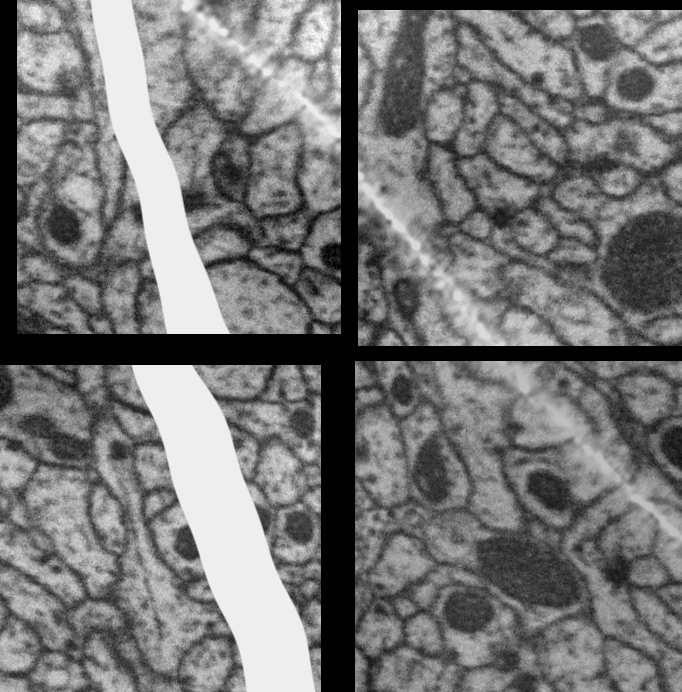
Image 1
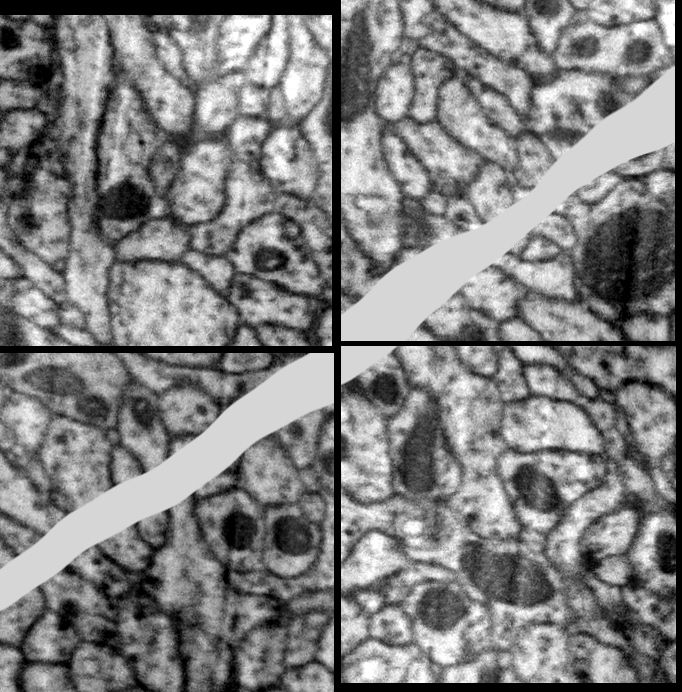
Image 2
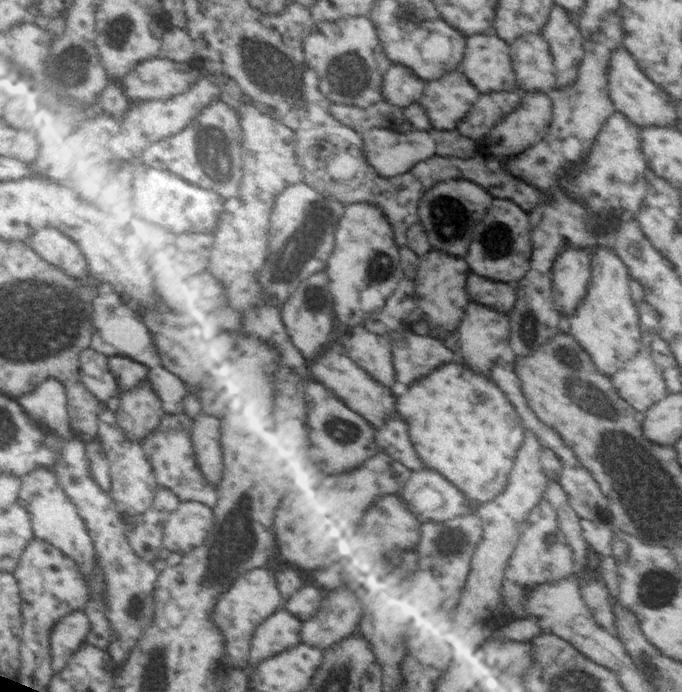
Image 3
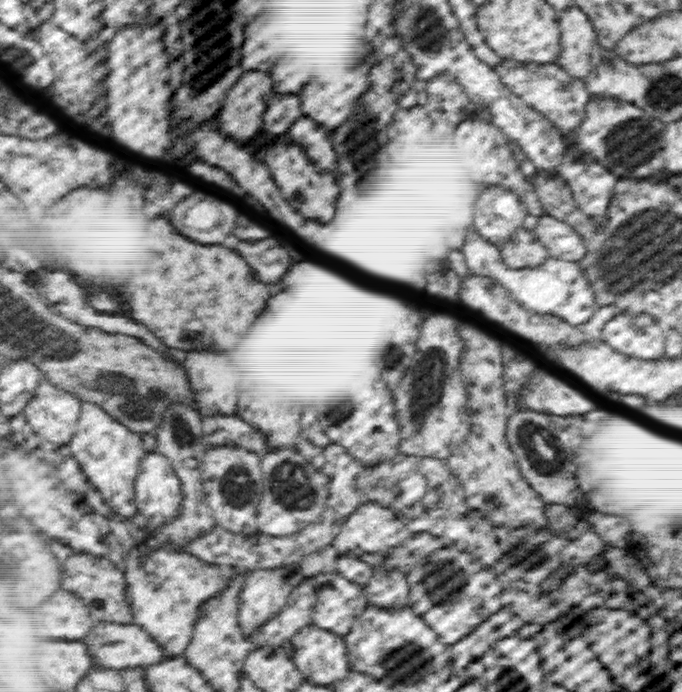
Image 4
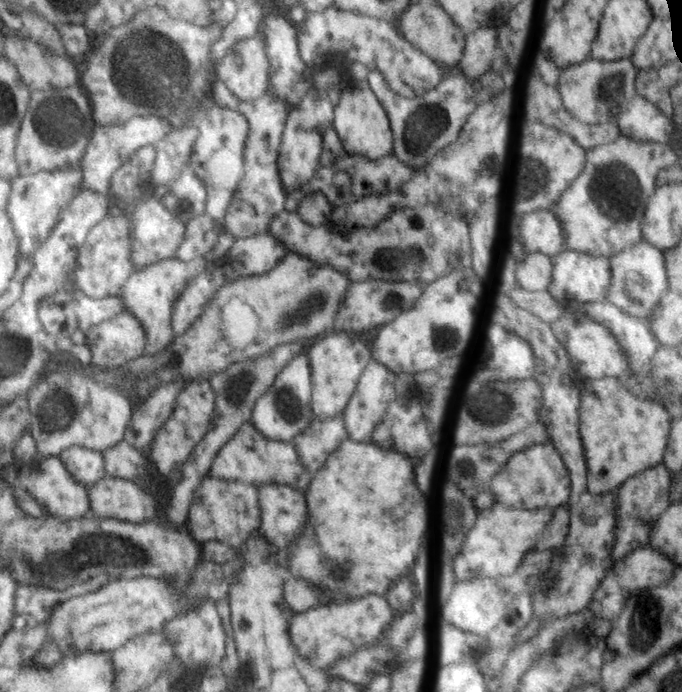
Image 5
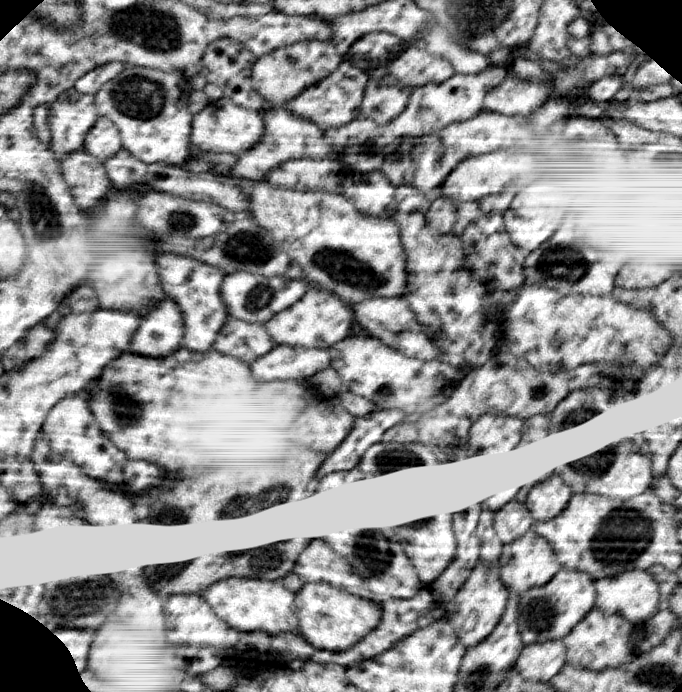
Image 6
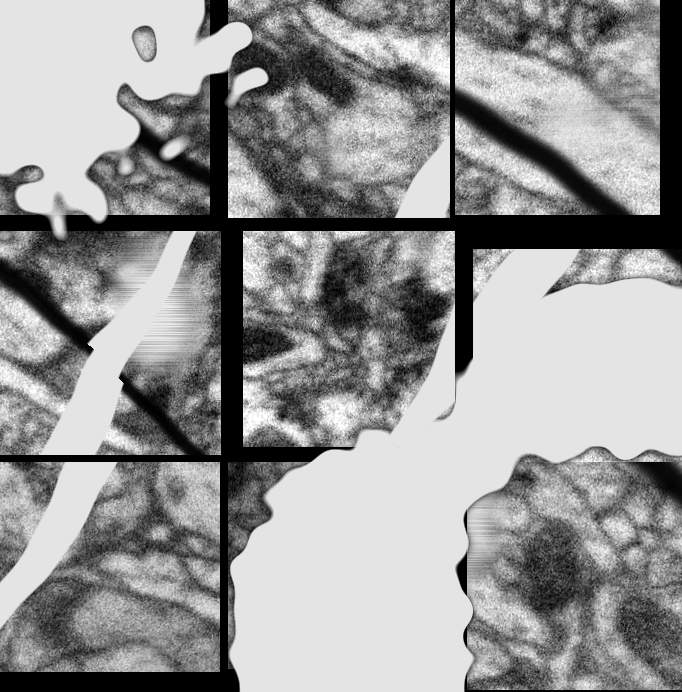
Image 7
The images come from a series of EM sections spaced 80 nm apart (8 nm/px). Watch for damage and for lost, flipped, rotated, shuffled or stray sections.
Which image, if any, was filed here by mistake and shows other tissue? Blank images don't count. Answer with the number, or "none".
7

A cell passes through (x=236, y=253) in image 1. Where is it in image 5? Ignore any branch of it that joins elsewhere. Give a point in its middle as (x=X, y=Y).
(x=283, y=507)

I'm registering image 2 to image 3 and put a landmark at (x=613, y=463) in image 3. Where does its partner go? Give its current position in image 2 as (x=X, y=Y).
(x=15, y=339)

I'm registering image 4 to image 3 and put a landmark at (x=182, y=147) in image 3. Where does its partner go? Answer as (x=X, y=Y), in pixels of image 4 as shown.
(x=569, y=441)

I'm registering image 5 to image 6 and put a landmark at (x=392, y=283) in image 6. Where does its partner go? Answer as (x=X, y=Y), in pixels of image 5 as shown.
(x=342, y=276)

